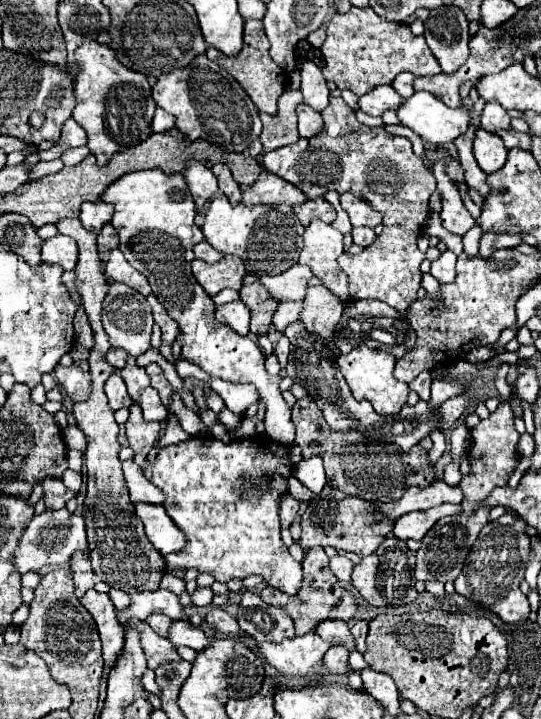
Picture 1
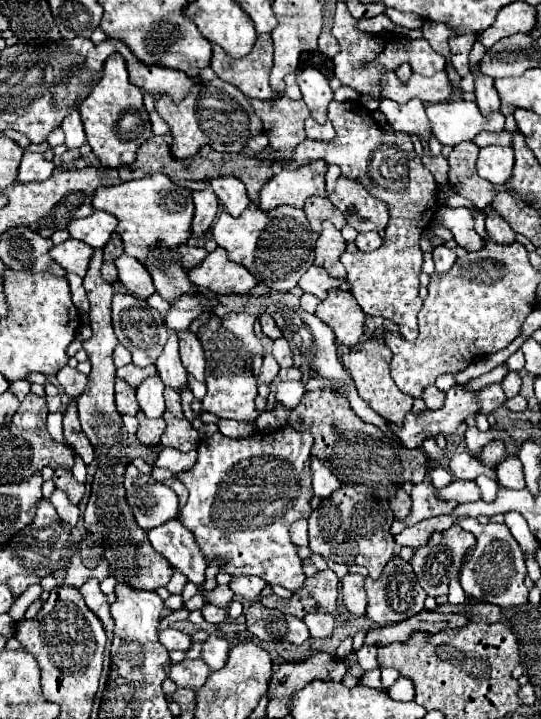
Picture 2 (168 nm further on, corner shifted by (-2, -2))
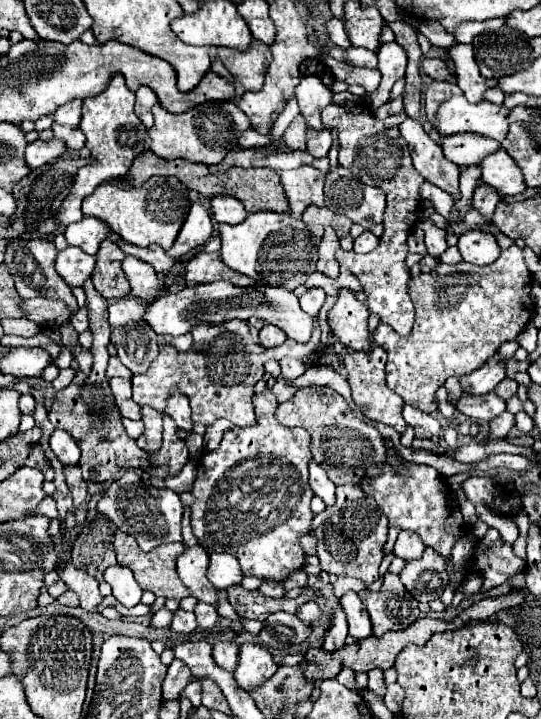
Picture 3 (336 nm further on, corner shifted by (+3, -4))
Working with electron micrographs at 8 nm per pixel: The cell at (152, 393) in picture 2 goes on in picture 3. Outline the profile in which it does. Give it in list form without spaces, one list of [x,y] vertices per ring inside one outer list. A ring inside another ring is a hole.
[[[232,319],[218,325],[202,323],[192,331],[192,349],[186,353],[176,351],[170,343],[160,343],[160,355],[154,359],[150,369],[144,375],[132,377],[134,401],[138,405],[150,405],[156,411],[164,413],[166,399],[172,391],[178,391],[188,397],[192,407],[194,423],[204,427],[212,425],[216,419],[228,419],[235,426],[254,425],[256,417],[252,407],[254,385],[264,375],[264,363],[268,359],[280,359],[290,349],[280,345],[276,349],[266,349],[254,341],[246,321]]]

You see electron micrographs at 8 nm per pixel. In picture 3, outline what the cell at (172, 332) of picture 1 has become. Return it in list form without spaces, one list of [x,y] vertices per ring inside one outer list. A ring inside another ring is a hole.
[[[172,393],[172,397],[168,399],[166,413],[174,419],[178,429],[184,429],[188,433],[194,431],[194,421],[190,419],[190,405],[188,405],[186,397],[182,397],[180,393]]]

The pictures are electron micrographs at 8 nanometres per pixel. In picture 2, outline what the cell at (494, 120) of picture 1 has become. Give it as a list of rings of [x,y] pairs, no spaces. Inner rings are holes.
[[[485,75],[475,77],[475,97],[477,97],[477,105],[483,115],[493,115],[501,107],[501,101],[493,87],[491,77],[485,77]]]

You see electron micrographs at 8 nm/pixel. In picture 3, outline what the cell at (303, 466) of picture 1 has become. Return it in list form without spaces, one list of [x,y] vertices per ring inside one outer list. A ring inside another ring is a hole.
[[[316,461],[310,463],[310,487],[326,505],[334,505],[336,485],[330,481],[326,471]]]

